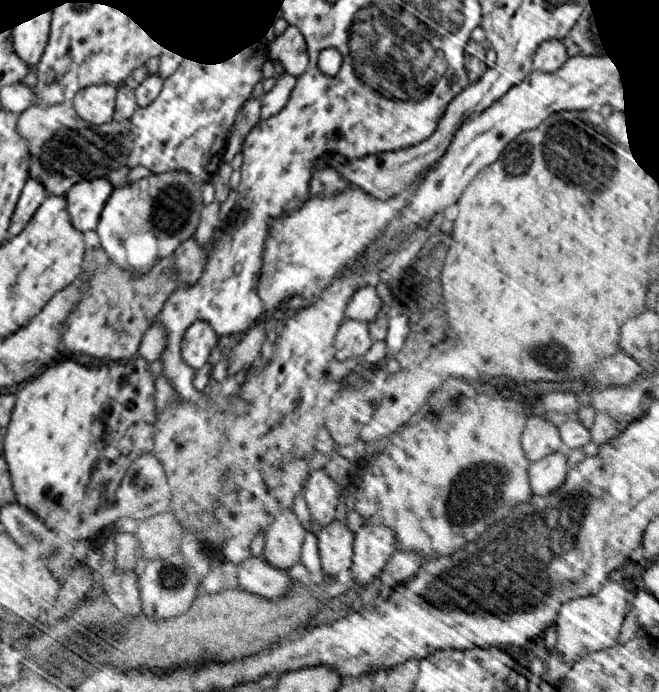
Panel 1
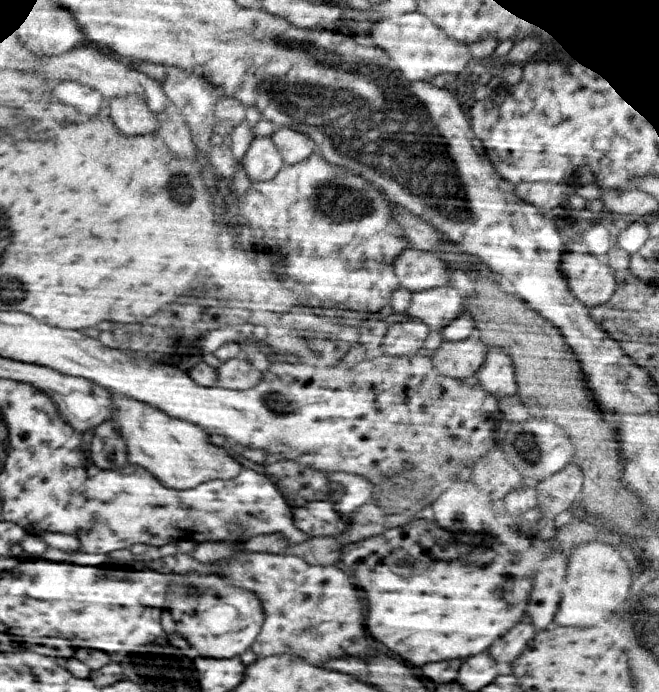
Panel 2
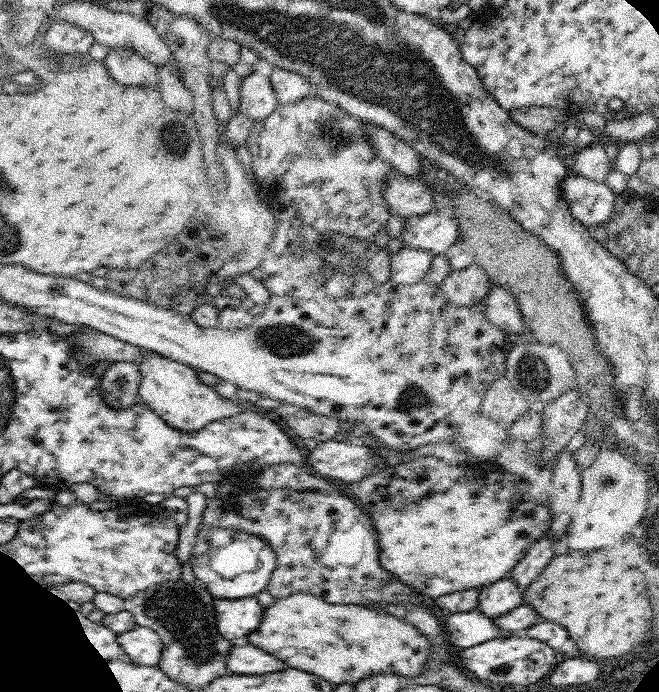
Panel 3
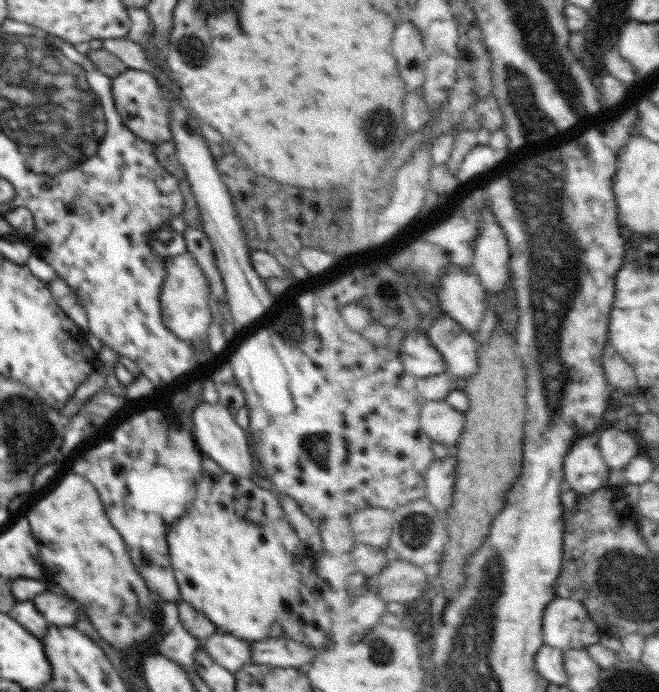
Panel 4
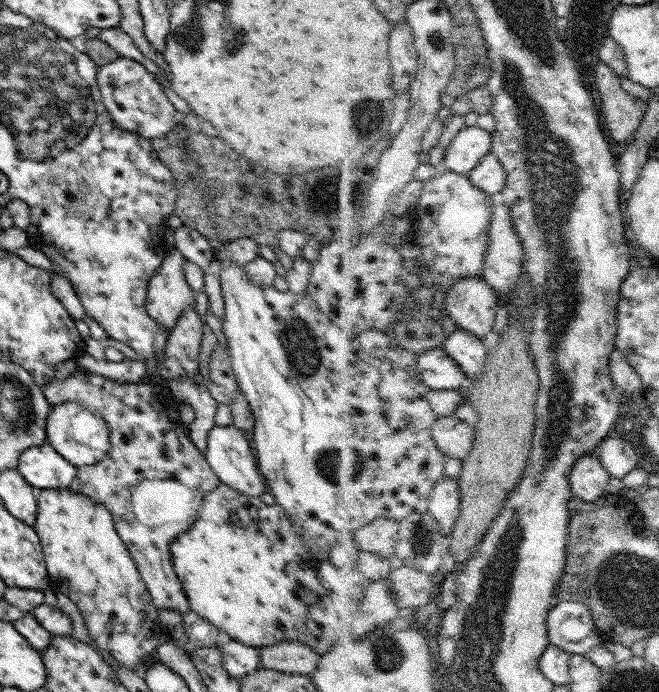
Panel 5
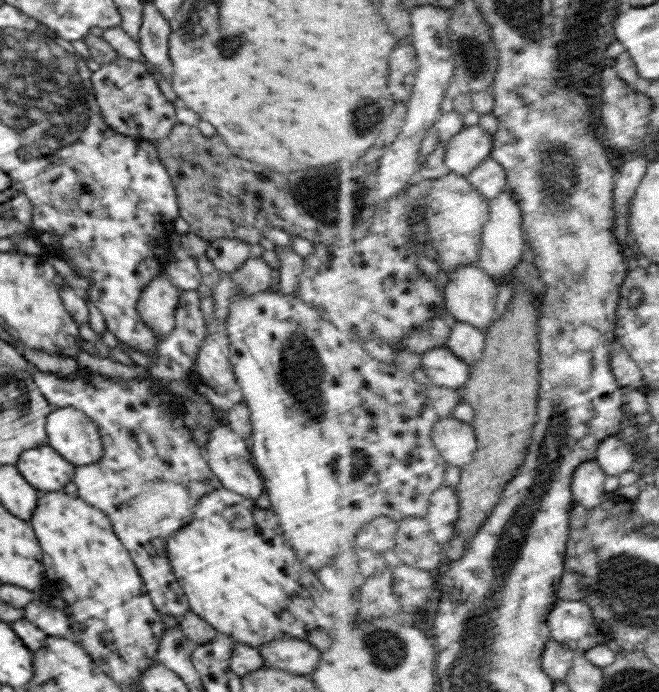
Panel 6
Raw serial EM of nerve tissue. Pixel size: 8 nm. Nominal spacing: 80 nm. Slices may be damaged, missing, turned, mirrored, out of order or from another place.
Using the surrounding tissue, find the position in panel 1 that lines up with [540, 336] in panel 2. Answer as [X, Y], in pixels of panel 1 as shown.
[271, 628]

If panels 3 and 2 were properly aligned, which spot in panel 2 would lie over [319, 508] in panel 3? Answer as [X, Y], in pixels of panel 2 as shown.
[306, 572]

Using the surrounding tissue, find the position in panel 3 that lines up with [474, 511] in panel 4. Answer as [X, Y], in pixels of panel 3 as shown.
[553, 316]

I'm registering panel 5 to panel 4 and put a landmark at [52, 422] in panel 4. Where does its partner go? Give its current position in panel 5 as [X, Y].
[39, 404]

